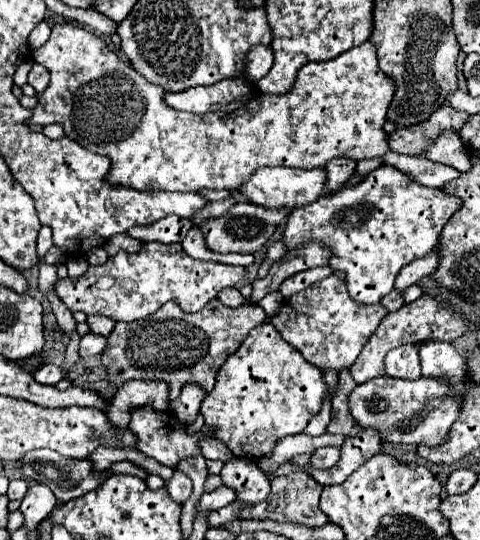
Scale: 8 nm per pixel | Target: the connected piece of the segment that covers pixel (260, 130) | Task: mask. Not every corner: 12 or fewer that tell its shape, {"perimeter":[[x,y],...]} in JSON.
{"perimeter":[[72,22],[28,124],[112,160],[134,190],[236,190],[258,166],[382,158],[394,82],[370,40],[284,96],[190,114]]}

